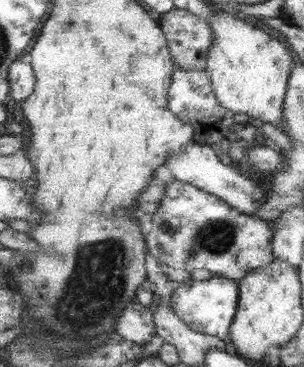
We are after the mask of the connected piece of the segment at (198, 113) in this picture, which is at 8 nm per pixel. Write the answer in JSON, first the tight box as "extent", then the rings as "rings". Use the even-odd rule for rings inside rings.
{"extent":[169,67,243,155],"rings":[[[176,67],[172,80],[173,88],[169,90],[169,108],[181,118],[182,121],[193,124],[196,128],[197,138],[193,143],[201,145],[215,146],[219,143],[220,149],[226,155],[229,154],[233,142],[243,140],[237,132],[231,132],[235,122],[235,113],[227,110],[221,105],[213,90],[213,81],[210,73],[206,69],[195,69],[189,71],[183,67]]]}

